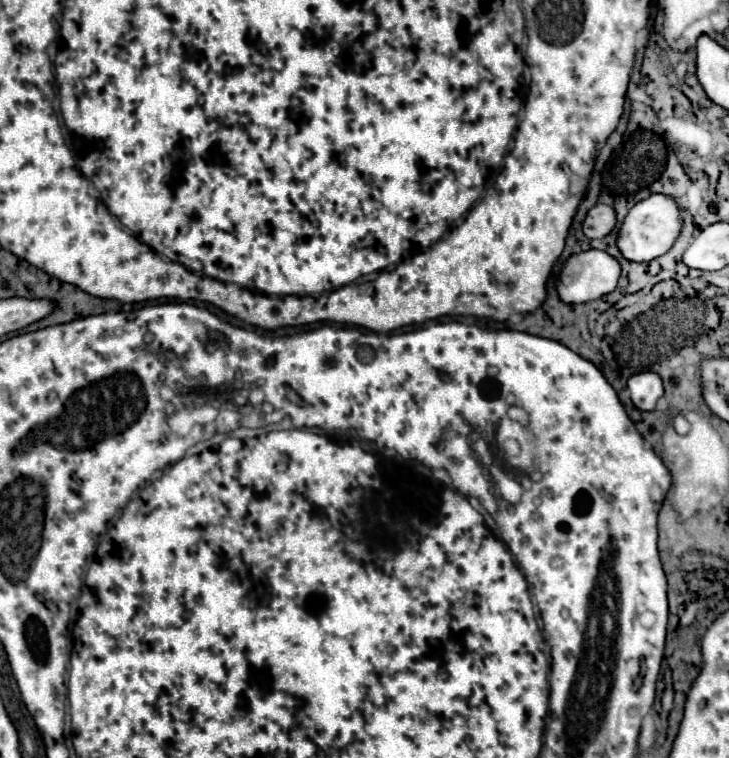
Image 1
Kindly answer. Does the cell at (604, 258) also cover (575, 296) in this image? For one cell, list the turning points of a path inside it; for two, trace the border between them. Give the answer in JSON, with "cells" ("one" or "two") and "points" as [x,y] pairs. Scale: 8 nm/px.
{"cells":"one","points":[[588,275]]}

